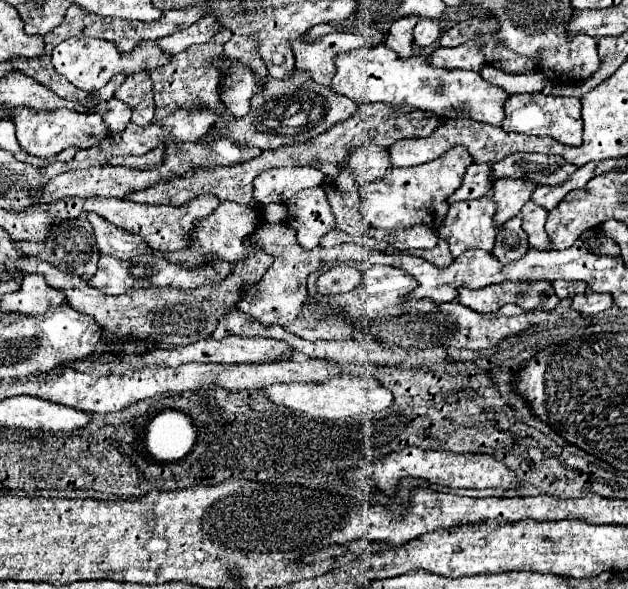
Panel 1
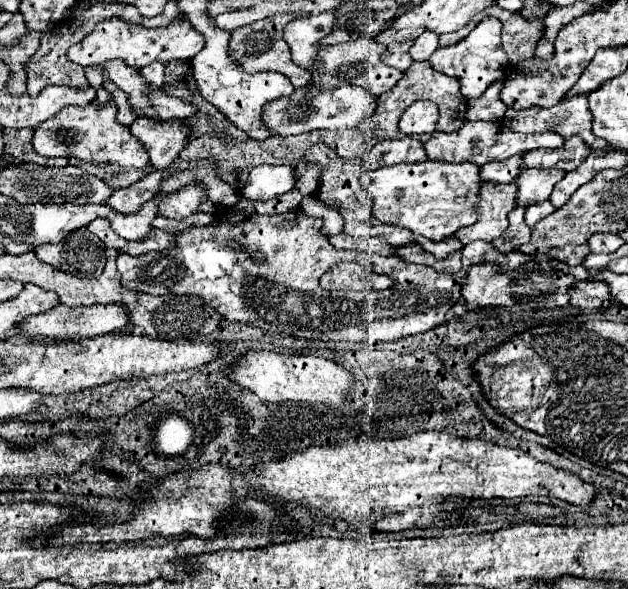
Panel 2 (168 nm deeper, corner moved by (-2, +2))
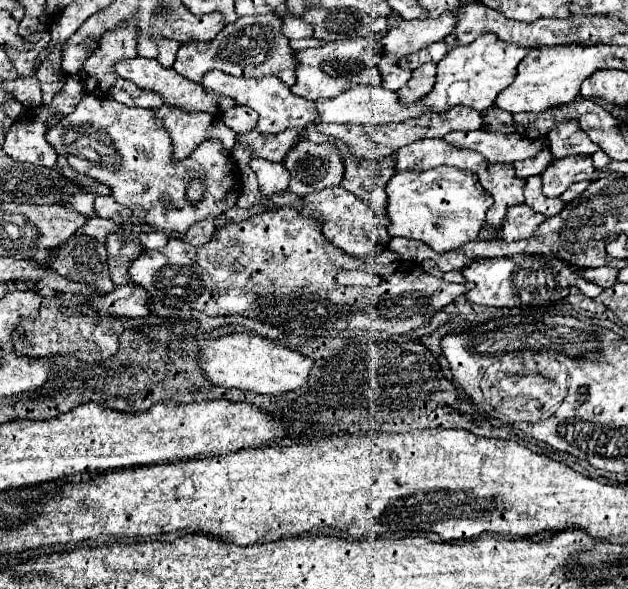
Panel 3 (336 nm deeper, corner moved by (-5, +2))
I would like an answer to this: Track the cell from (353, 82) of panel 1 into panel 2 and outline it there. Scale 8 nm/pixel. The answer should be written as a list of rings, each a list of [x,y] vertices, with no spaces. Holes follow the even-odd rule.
[[[360,36],[352,42],[346,44],[334,44],[334,46],[324,46],[318,52],[318,58],[322,60],[322,68],[312,72],[312,84],[322,84],[324,88],[338,88],[342,84],[354,84],[366,88],[372,96],[380,96],[394,88],[402,74],[396,68],[390,68],[382,60],[384,44],[378,44],[374,36]]]

